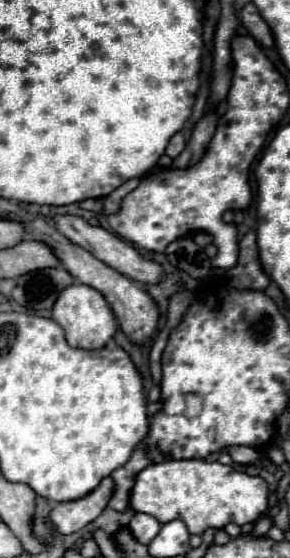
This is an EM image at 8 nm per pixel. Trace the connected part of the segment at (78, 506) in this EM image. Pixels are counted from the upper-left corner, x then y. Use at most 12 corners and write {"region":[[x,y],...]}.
{"region":[[115,481],[89,495],[57,503],[53,525],[63,535],[83,529],[107,507]]}

